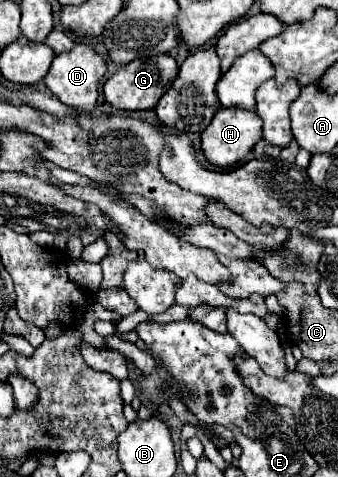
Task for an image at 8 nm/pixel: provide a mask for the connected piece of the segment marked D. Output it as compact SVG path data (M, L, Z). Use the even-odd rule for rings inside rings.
M77 43L73 45L71 51L65 51L61 55L57 55L51 63L49 73L45 75L45 85L47 89L57 95L61 99L61 103L65 105L73 105L81 111L93 111L97 105L97 87L99 87L99 79L107 73L107 61L105 55L97 53L93 47Z

